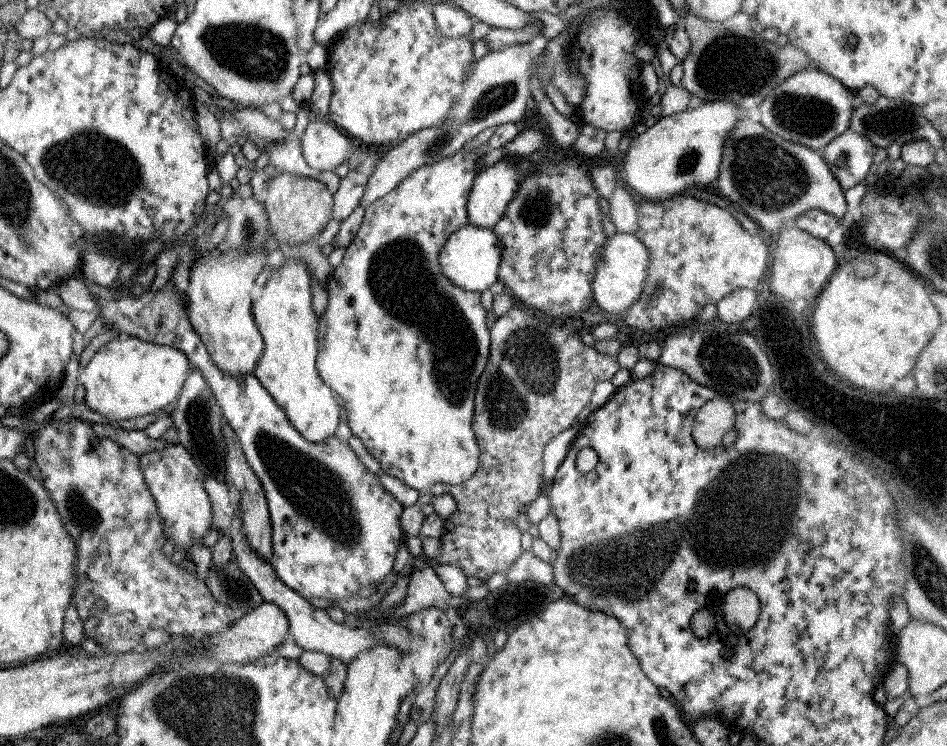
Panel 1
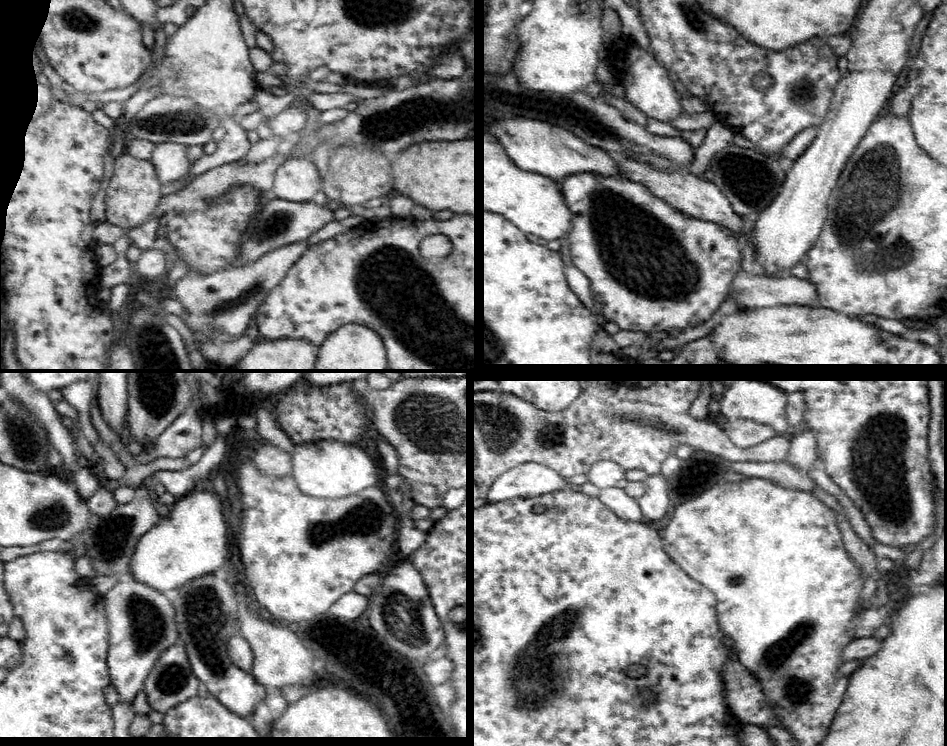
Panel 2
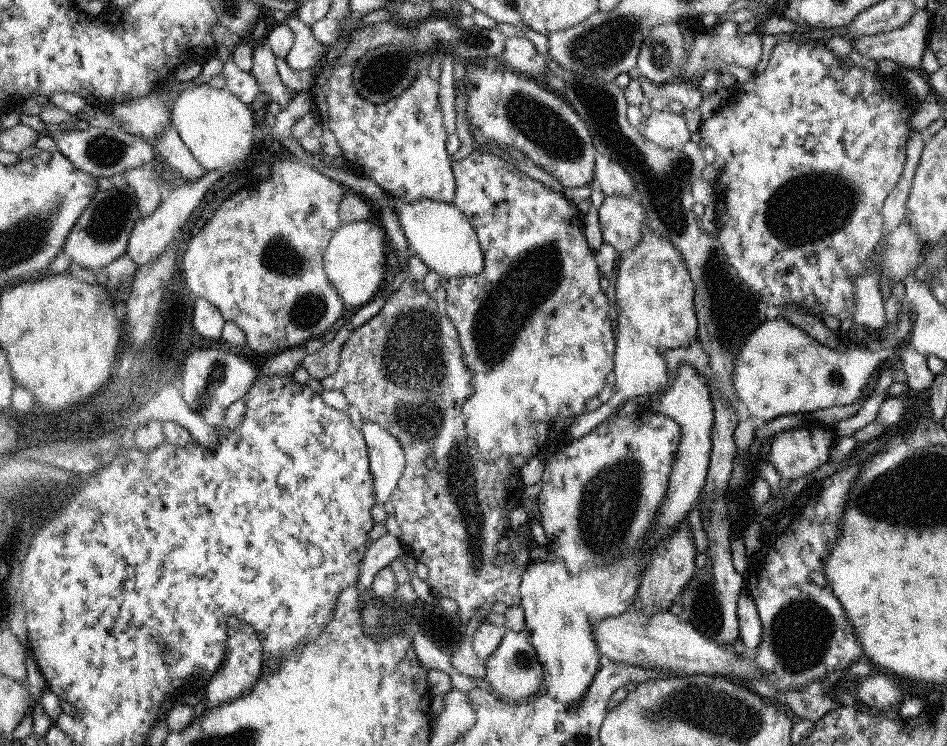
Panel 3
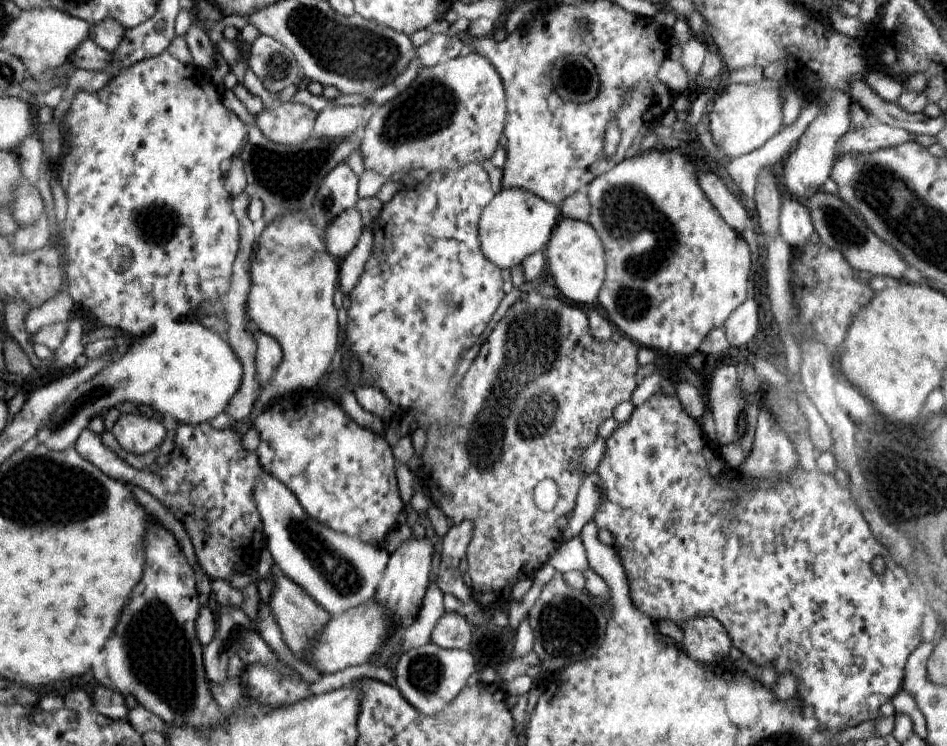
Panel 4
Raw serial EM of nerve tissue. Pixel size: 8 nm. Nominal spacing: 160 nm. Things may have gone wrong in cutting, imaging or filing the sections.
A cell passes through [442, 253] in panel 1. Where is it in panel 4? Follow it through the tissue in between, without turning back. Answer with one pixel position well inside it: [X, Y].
[513, 224]

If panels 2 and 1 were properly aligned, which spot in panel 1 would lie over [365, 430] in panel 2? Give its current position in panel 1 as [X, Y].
[560, 290]

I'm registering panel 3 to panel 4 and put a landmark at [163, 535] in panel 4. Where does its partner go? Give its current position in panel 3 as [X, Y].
[783, 535]

